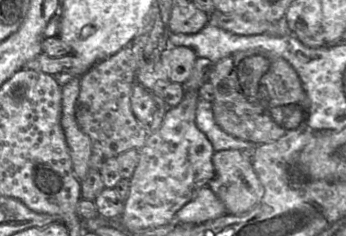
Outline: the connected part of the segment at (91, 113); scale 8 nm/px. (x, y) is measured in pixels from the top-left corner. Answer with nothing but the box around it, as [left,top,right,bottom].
[75,45,148,158]

